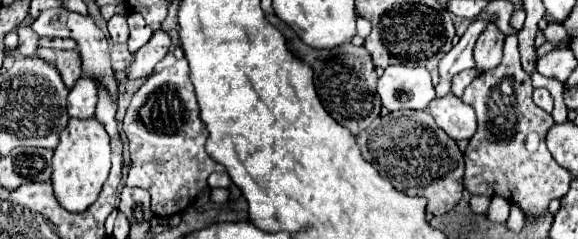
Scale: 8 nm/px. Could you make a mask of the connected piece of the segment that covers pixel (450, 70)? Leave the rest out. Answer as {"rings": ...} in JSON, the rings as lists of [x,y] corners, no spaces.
{"rings":[[[472,21],[472,25],[466,29],[462,39],[448,51],[448,55],[440,61],[440,83],[436,85],[436,97],[444,97],[450,93],[450,79],[458,75],[464,69],[475,68],[473,48],[478,35],[484,31],[488,21]]]}

